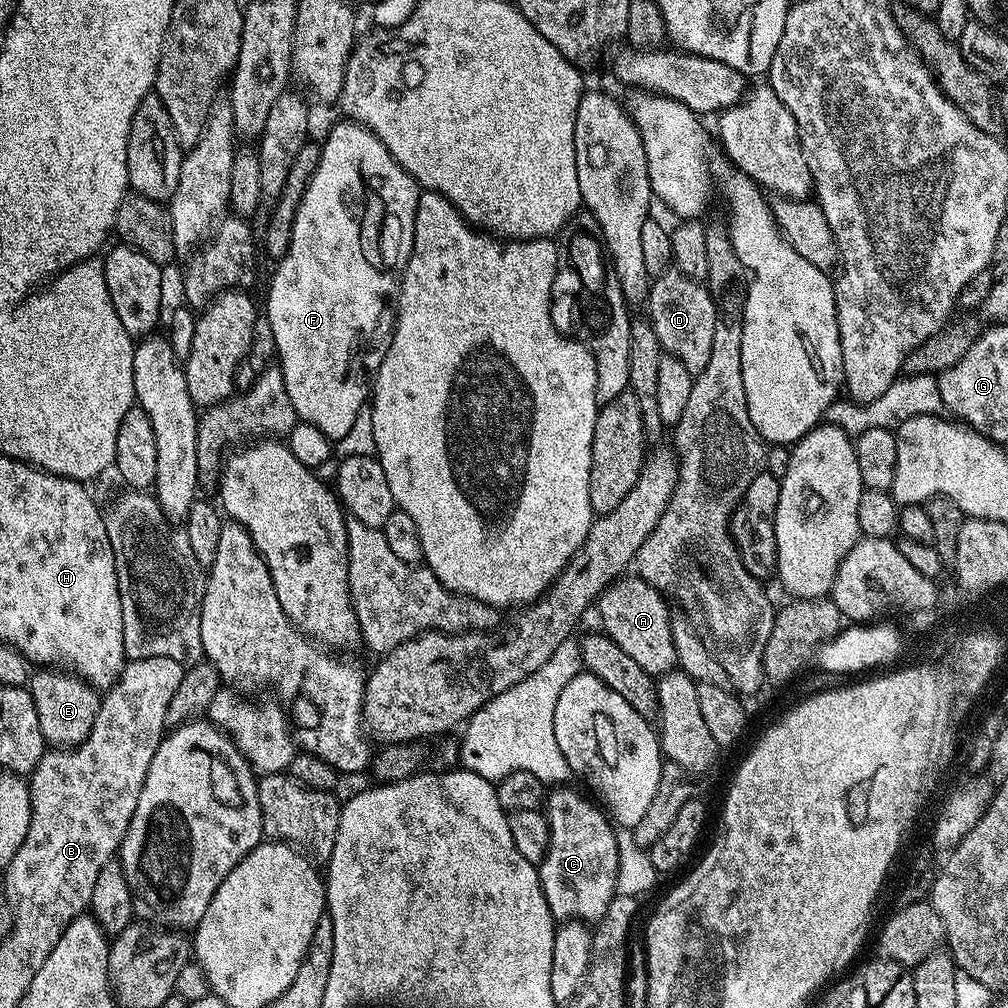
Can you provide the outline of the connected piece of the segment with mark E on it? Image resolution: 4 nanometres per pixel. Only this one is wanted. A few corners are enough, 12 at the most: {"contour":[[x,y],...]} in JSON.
{"contour":[[36,670],[30,691],[45,745],[75,748],[101,693],[68,670]]}

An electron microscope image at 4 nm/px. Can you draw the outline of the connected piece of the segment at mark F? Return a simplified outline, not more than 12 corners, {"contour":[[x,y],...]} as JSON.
{"contour":[[334,125],[268,284],[286,394],[333,442],[369,403],[417,177]]}

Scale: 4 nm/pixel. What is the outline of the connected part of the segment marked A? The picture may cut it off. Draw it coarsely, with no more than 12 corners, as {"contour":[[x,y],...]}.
{"contour":[[628,574],[600,594],[600,624],[646,674],[677,667],[665,597]]}

